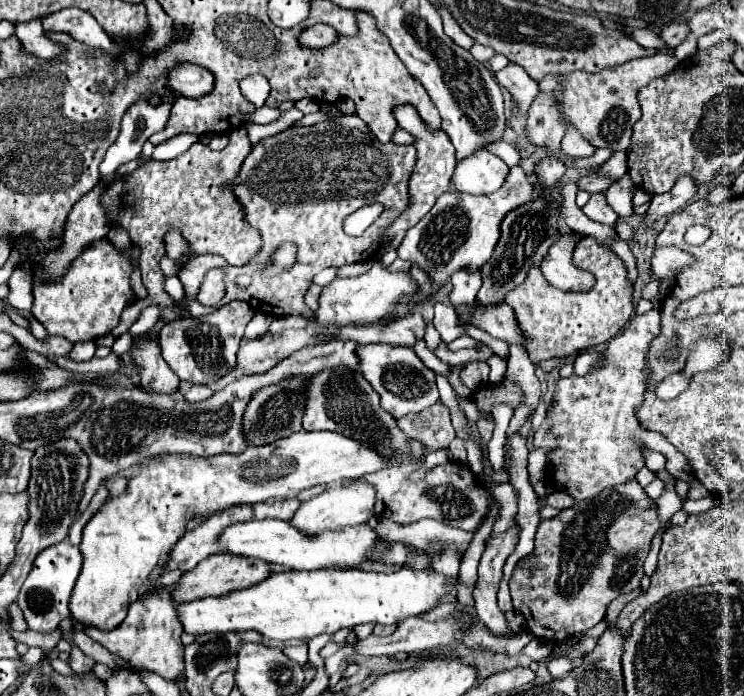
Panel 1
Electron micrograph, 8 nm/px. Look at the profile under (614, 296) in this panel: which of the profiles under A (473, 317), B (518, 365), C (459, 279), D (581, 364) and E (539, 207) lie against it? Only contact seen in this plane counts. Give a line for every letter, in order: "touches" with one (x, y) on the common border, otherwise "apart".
A: touches (518, 323)
B: touches (529, 358)
C: apart
D: touches (586, 349)
E: touches (521, 282)

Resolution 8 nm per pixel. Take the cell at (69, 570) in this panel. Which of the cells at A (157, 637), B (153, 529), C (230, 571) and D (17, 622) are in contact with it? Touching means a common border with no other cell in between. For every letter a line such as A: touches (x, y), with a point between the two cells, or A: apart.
A: apart
B: touches (76, 581)
C: apart
D: touches (22, 615)

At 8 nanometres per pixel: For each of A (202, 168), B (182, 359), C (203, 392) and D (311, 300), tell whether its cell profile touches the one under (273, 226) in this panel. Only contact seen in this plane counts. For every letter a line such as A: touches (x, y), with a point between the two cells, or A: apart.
A: touches (244, 218)
B: touches (226, 304)
C: apart
D: touches (304, 300)

